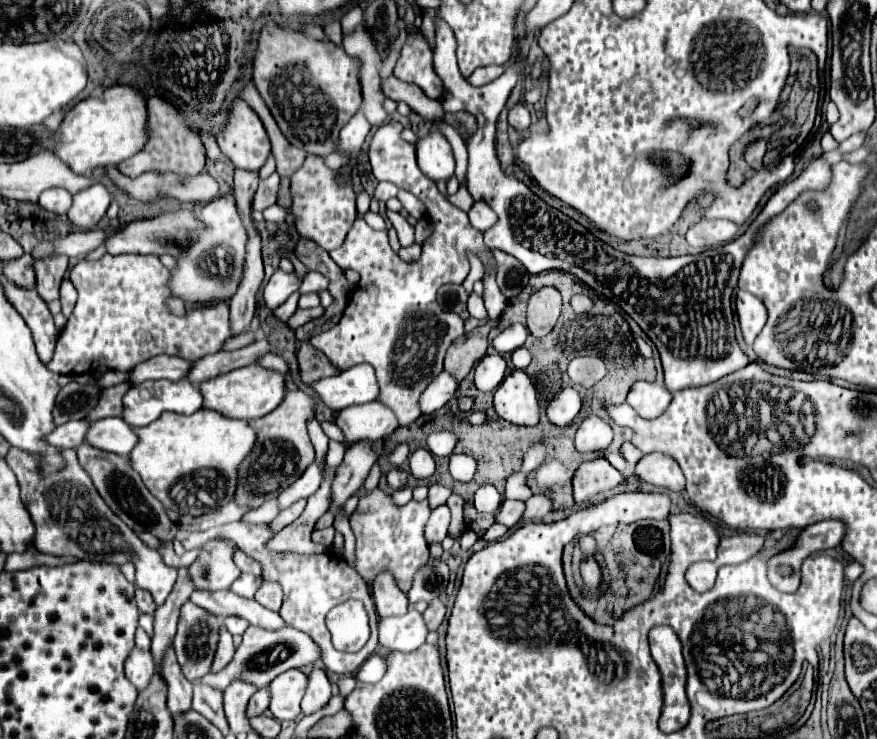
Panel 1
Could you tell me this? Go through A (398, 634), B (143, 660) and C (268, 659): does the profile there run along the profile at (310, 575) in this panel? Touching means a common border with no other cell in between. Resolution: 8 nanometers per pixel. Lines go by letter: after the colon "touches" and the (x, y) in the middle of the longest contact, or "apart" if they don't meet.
A: touches (377, 634)
B: apart
C: touches (310, 637)

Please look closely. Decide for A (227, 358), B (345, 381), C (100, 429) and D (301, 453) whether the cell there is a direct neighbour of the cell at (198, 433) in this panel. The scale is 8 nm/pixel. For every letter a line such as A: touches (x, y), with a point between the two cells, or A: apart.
A: apart
B: apart
C: touches (136, 442)
D: touches (244, 457)

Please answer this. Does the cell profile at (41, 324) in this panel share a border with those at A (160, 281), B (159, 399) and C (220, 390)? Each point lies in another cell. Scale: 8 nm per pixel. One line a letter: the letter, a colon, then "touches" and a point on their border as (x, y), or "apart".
A: touches (53, 349)
B: apart
C: apart

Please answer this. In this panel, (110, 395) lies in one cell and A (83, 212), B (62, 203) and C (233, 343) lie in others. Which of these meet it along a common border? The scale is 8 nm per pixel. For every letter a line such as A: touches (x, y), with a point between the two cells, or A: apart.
A: apart
B: apart
C: apart

